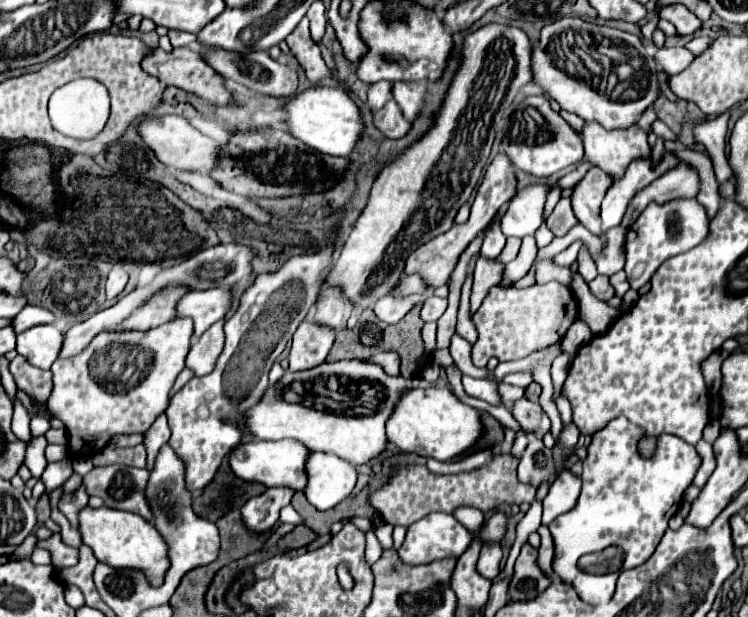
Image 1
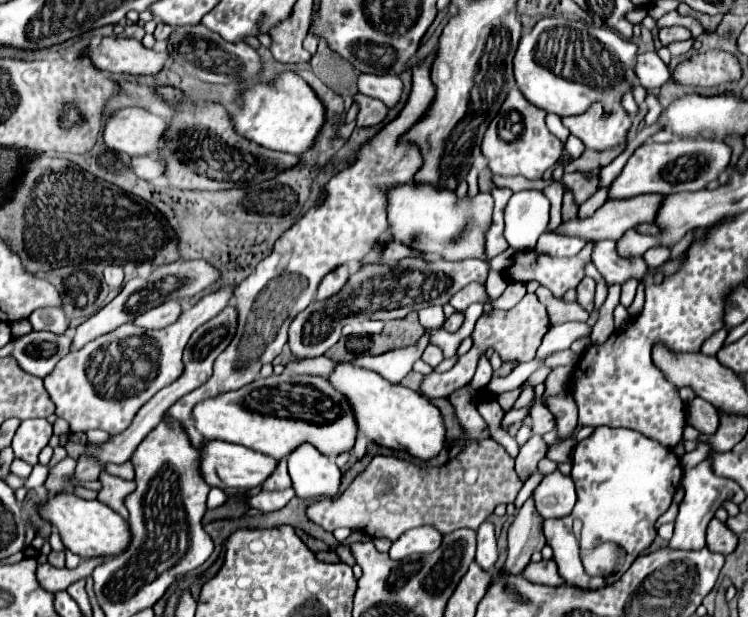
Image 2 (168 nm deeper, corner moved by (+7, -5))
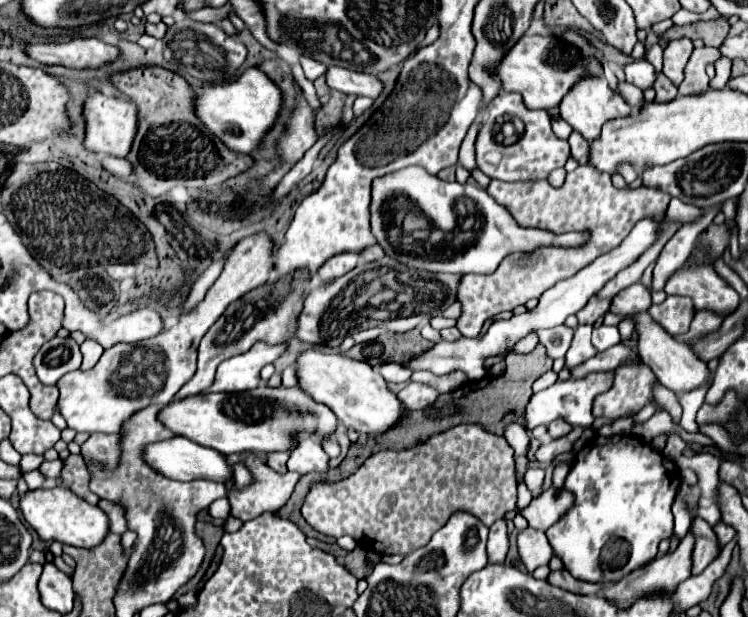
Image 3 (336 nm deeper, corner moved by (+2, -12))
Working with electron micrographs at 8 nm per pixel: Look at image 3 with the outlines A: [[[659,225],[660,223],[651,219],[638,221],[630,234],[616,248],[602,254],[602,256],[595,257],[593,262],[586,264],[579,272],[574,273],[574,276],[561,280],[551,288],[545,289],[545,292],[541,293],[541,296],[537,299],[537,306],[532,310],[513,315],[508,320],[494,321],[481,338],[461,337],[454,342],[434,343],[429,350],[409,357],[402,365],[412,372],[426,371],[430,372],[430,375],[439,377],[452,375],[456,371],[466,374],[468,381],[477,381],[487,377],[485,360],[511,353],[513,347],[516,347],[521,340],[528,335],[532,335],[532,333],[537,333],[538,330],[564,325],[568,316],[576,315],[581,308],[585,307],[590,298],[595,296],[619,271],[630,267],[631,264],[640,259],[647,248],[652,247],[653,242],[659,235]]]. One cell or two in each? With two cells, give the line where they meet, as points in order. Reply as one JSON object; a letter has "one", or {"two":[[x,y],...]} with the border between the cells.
{"A":"one"}

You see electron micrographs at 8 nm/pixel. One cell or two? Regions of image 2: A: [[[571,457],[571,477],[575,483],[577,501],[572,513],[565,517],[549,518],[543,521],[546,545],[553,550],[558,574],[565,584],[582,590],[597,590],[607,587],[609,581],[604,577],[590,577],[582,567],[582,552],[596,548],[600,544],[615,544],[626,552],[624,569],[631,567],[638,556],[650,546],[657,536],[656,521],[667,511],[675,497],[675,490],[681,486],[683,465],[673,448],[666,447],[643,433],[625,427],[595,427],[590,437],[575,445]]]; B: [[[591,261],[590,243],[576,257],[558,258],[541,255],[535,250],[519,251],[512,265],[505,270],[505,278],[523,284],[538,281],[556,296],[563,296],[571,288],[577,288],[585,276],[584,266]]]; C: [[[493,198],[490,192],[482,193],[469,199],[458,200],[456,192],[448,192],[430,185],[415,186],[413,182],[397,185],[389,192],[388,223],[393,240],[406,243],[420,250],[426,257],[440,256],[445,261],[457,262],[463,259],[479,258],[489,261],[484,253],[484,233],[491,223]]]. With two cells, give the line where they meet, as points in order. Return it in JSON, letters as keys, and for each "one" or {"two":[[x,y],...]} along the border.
{"A":"one","B":"one","C":"one"}

